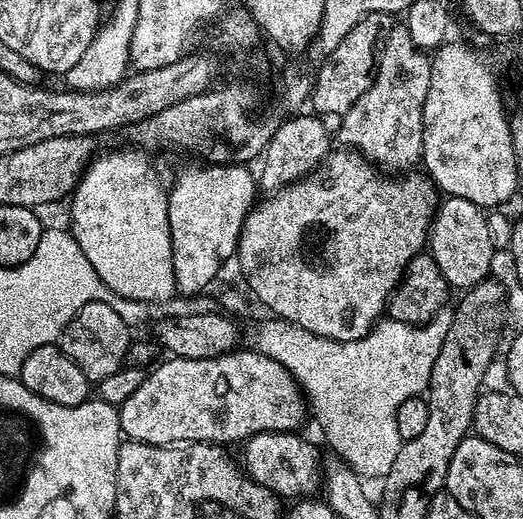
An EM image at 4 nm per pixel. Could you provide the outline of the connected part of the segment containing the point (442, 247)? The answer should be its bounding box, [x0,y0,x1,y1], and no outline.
[428,197,496,290]

